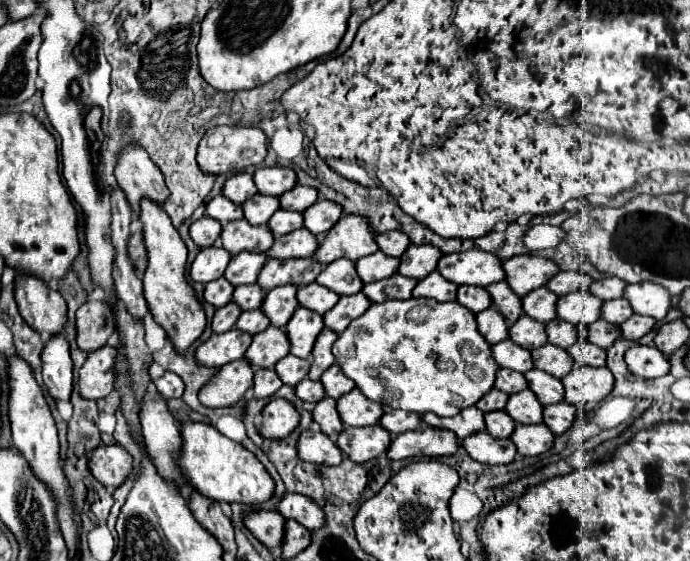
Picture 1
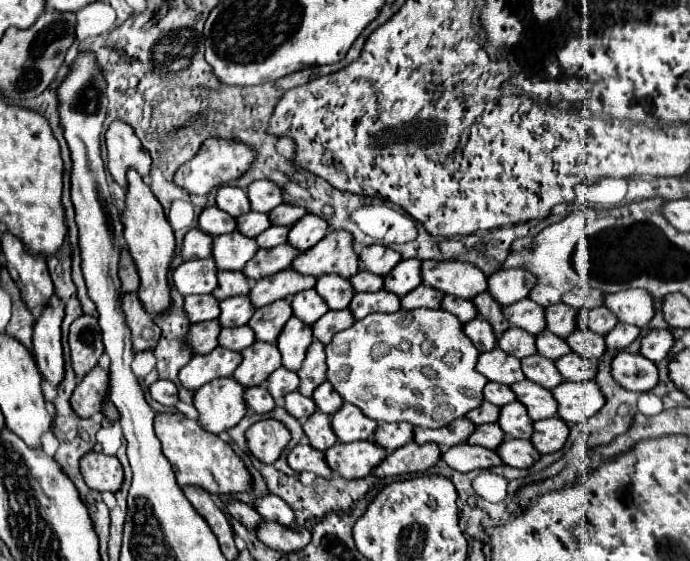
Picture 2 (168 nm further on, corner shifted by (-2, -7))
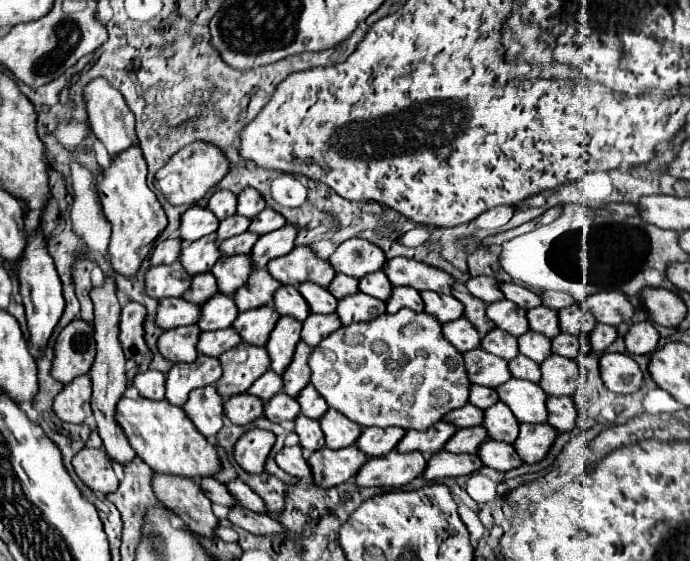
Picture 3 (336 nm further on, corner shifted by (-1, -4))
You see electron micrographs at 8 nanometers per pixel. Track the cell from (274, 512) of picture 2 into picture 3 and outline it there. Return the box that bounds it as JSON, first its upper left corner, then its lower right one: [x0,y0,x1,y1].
[226,480,268,514]

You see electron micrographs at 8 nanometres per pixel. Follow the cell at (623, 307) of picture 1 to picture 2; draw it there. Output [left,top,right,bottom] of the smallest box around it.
[577,307,617,335]

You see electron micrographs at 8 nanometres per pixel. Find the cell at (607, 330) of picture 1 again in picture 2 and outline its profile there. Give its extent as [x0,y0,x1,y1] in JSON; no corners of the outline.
[565,329,605,359]

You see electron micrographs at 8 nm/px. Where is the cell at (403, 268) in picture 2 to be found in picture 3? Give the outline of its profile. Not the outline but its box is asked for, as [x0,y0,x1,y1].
[360,270,392,300]

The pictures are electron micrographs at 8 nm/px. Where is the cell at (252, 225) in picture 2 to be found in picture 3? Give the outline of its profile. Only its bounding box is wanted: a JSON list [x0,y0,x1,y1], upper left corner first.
[216,214,252,240]

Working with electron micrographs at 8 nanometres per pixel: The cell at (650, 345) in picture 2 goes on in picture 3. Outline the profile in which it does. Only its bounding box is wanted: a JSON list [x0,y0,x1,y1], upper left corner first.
[626,322,660,354]

